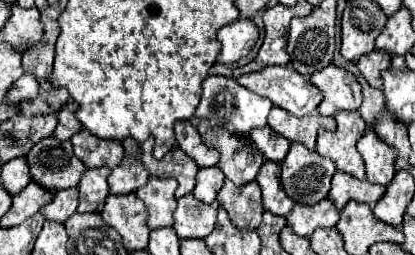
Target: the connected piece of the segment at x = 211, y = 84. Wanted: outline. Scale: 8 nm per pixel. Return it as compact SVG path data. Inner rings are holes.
M208 76L202 82L202 100L196 108L196 114L192 116L192 124L198 124L202 118L208 120L210 128L224 128L236 136L244 136L254 128L264 128L268 112L272 108L272 102L268 98L256 96L254 92L248 92L242 88L234 78L228 76Z

